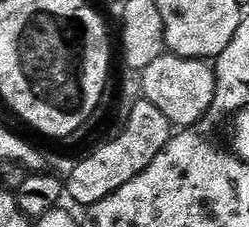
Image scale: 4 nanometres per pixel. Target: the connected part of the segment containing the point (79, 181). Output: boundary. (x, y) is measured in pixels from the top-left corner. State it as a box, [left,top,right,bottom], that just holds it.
[64,100,172,208]

